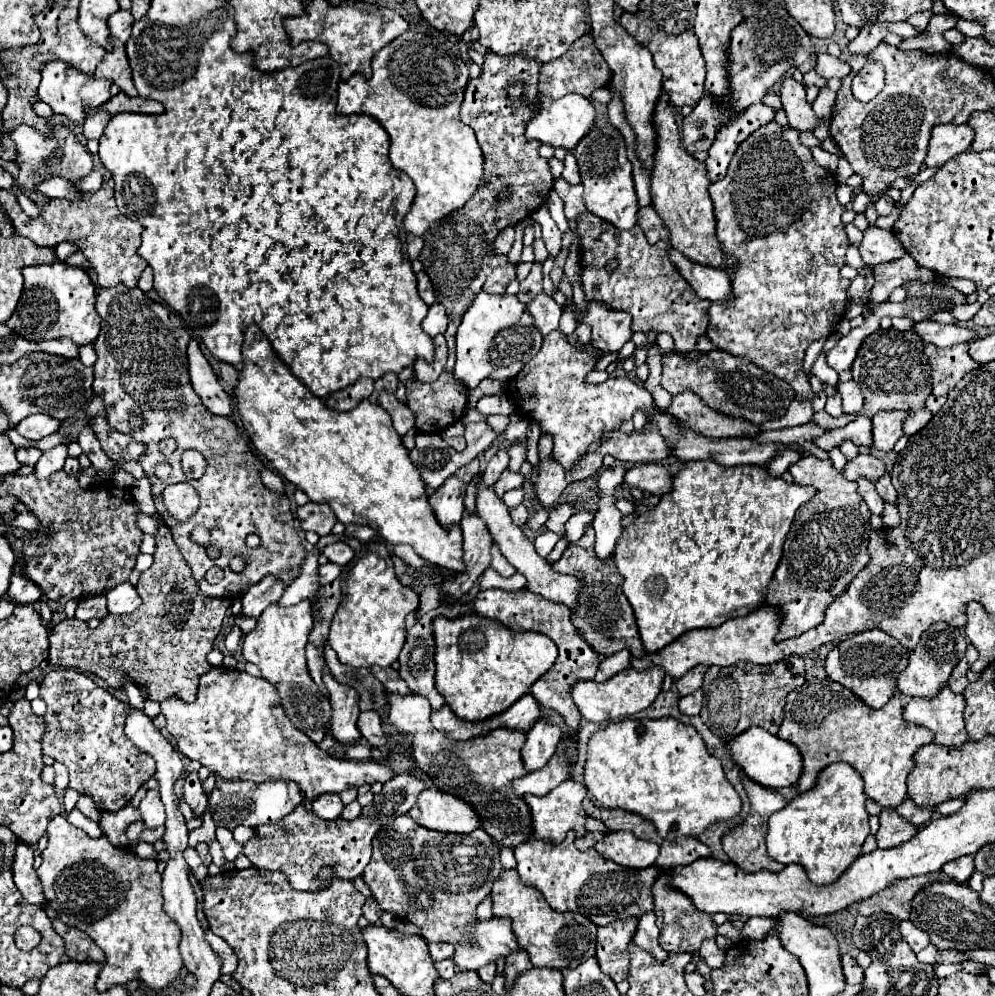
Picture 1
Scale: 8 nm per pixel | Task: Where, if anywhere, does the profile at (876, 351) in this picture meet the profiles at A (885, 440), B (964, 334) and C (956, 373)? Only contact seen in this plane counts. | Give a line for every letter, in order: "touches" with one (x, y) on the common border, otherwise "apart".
A: touches (893, 410)
B: touches (918, 337)
C: touches (930, 368)

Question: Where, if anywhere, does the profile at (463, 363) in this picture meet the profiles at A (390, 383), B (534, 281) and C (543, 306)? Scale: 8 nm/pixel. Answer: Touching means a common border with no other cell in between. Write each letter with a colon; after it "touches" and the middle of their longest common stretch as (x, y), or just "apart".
A: apart
B: touches (520, 300)
C: touches (534, 320)

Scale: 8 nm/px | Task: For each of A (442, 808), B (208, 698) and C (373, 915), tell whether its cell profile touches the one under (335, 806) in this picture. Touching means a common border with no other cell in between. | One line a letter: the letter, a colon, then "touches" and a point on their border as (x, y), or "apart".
A: apart
B: touches (325, 793)
C: apart

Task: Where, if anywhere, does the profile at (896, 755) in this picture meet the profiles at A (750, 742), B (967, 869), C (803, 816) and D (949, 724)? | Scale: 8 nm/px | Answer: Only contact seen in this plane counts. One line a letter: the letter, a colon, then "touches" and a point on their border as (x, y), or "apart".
A: touches (798, 750)
B: apart
C: touches (845, 763)
D: touches (918, 725)

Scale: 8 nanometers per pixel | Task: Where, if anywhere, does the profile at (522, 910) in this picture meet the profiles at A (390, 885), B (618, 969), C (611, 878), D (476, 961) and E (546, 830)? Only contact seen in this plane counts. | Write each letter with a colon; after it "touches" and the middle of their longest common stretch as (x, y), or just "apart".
A: touches (494, 881)
B: touches (596, 941)
C: touches (549, 904)
D: touches (511, 928)
E: apart

